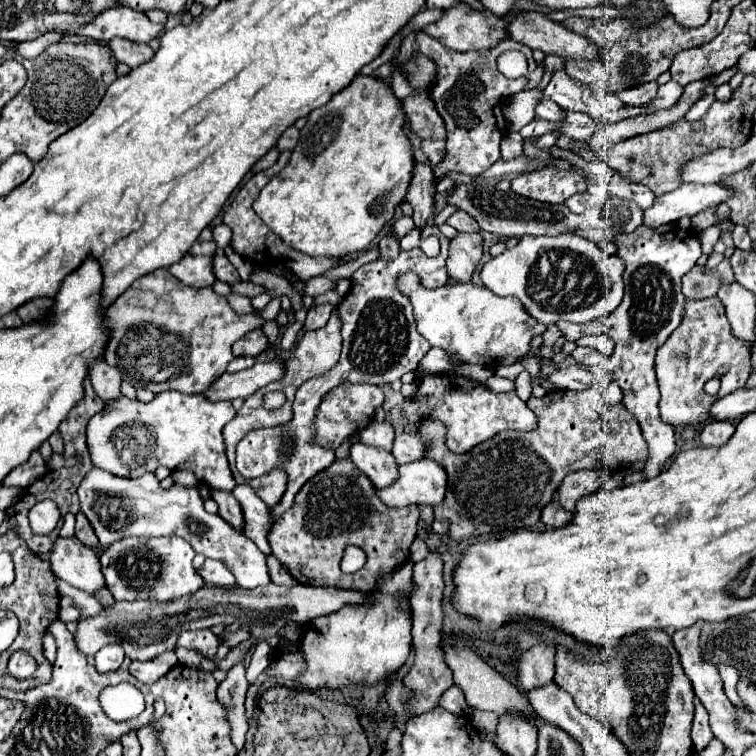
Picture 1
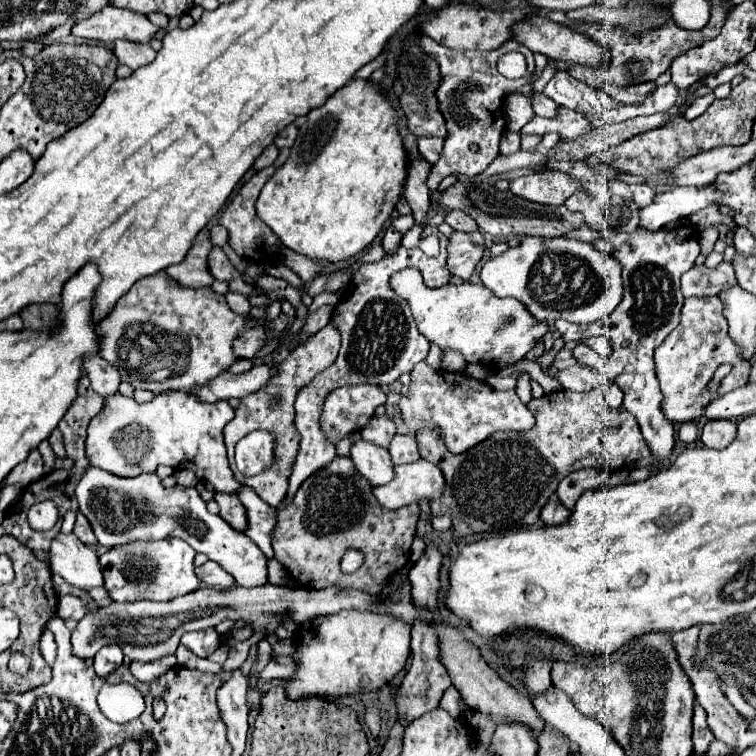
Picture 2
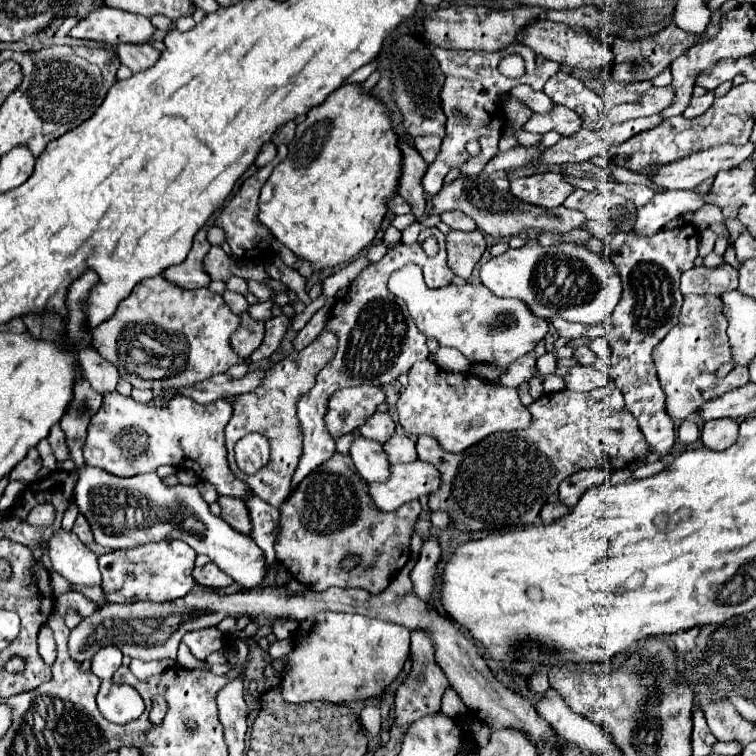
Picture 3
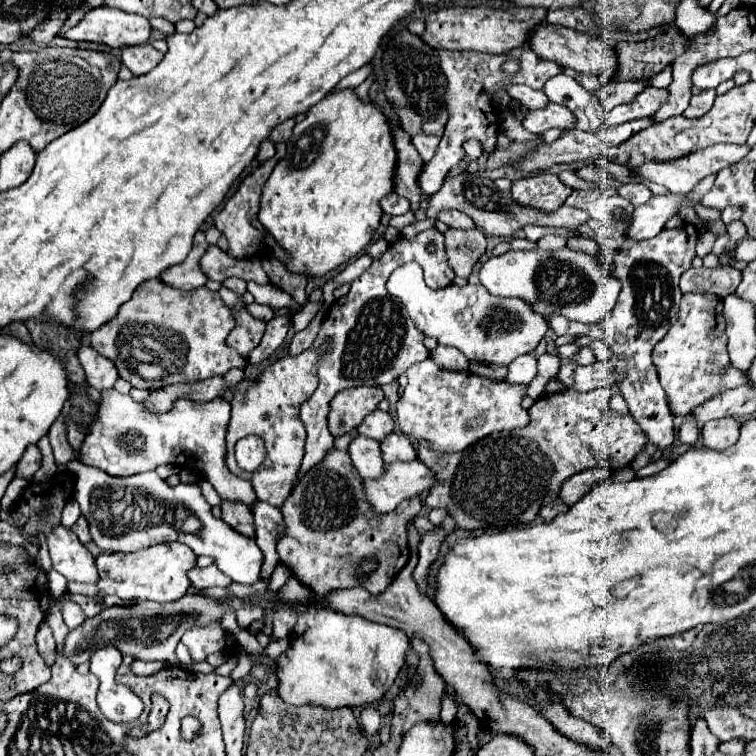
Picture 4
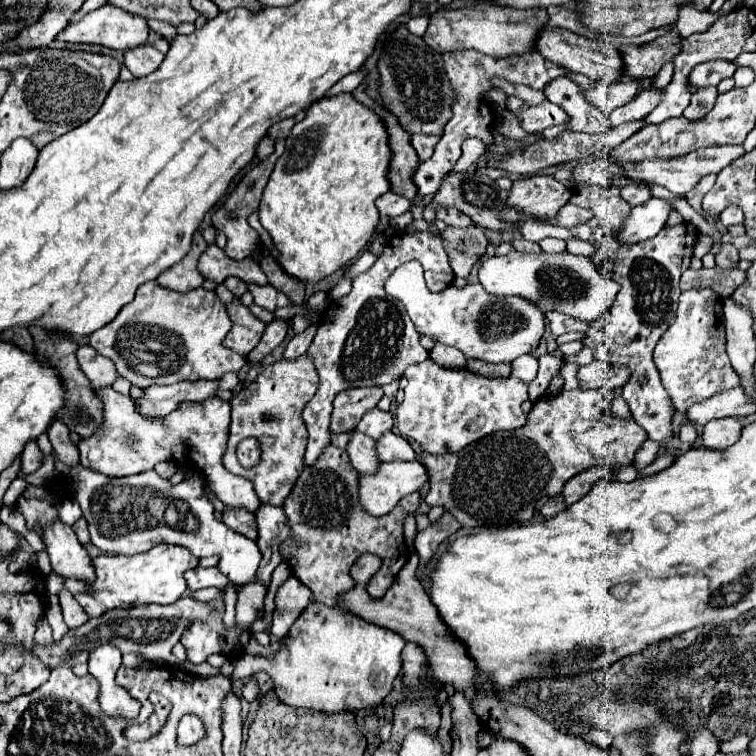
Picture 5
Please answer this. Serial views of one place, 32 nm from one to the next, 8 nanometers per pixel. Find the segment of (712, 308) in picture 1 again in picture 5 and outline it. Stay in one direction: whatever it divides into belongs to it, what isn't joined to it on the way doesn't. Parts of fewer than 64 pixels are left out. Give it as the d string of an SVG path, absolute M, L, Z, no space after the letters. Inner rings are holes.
M692 288L680 294L676 320L662 334L654 350L654 362L660 368L662 384L672 396L674 410L686 412L692 404L702 402L722 390L740 386L726 354L722 298L712 288Z

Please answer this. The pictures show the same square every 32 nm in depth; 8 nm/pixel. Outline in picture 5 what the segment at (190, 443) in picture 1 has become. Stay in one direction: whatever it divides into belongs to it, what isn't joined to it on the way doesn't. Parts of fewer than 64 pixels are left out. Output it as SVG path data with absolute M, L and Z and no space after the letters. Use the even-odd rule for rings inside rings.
M98 388L98 398L104 402L104 424L98 428L92 438L80 440L80 464L88 470L106 474L106 476L132 476L146 470L152 470L158 462L164 460L186 460L188 450L180 448L182 438L186 438L188 448L196 446L196 468L204 474L208 486L212 488L212 494L224 504L232 508L244 508L252 514L256 514L256 508L260 508L260 498L256 496L252 484L246 478L234 476L222 466L222 454L228 440L228 426L230 426L230 404L218 398L208 398L198 404L180 404L178 410L174 410L164 420L144 418L136 412L132 398L122 396L116 390Z

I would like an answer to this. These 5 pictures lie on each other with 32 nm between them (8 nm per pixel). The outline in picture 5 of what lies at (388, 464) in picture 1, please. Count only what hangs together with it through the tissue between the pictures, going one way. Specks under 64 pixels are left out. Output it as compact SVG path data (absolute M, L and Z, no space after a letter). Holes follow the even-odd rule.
M350 430L350 440L346 444L346 452L350 456L350 464L360 472L360 474L372 474L378 468L378 458L376 458L376 448L374 440L364 436L362 432Z

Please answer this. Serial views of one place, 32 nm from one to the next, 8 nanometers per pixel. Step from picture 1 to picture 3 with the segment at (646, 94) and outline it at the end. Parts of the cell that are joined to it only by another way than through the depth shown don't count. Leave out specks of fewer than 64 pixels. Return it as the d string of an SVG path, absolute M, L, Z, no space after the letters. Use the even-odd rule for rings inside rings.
M608 80L604 84L604 92L600 92L600 96L604 96L606 106L618 106L618 104L626 104L626 102L636 102L648 88L652 88L650 82L636 82L636 84L618 84L614 80Z

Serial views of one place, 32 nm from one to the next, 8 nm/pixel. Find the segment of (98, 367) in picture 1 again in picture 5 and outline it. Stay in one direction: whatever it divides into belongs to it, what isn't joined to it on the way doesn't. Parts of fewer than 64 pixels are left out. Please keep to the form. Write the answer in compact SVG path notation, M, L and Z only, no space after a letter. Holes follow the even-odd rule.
M80 346L76 350L76 358L78 358L78 364L80 364L82 372L88 376L88 380L90 380L90 384L94 388L110 386L118 376L118 372L114 368L114 362L104 358L104 356L100 356L90 346Z

